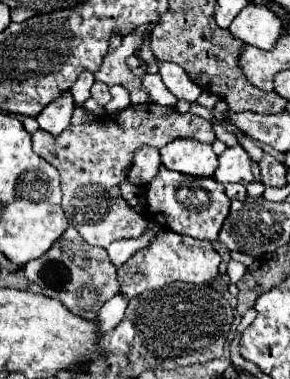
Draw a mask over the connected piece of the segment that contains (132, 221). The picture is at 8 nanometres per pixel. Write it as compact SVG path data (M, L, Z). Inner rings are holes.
M132 104L118 114L110 114L90 124L70 124L60 136L50 136L48 132L44 134L44 130L36 130L32 144L34 152L60 172L64 192L62 210L68 222L76 226L88 244L106 248L114 240L138 238L146 228L146 218L134 212L120 196L120 182L124 182L134 164L134 152L142 146L160 150L176 138L192 138L212 144L216 134L212 122L196 114L180 114L174 108L158 104Z

